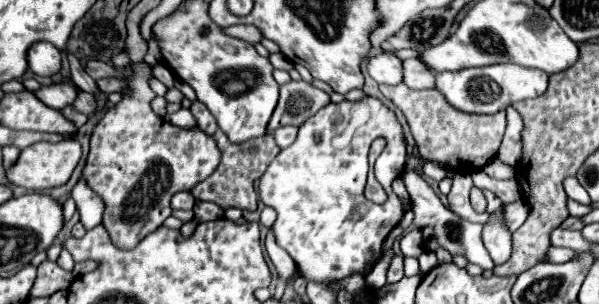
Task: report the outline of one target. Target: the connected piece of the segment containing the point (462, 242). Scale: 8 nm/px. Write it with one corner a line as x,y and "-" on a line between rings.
406,171
406,173
402,173
402,181
404,181
404,185
410,193
410,199
412,199
412,211
416,215
414,223
424,223
422,235
424,235
426,249
436,251
438,247
444,247
452,255
464,253
470,263
476,263
482,269
494,269
494,263
492,263
492,259
490,259
490,255
482,243
482,225
460,219
456,213
452,213
448,207
444,207
442,201
438,199
438,195
434,193
434,189
424,181
424,177
420,173

